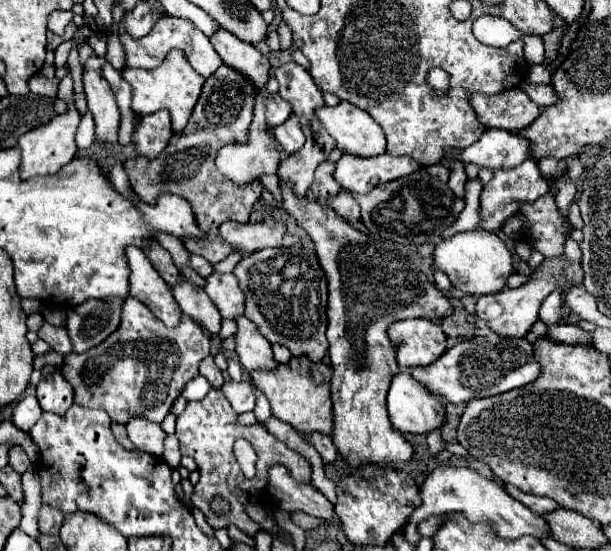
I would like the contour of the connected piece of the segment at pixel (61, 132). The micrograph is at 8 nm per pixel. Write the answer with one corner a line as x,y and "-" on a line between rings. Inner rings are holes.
69,66
68,73
60,81
57,98
67,102
68,111
62,113
62,115
56,115
50,123
46,123
42,127
36,127
36,129
28,131
26,135
22,135
18,139
18,147
22,149
22,177
24,179
36,177
36,175
54,175
54,173
58,173
64,165
68,165
74,159
74,155
78,151
74,135
76,135
76,127
80,123
80,113
74,107
73,80

